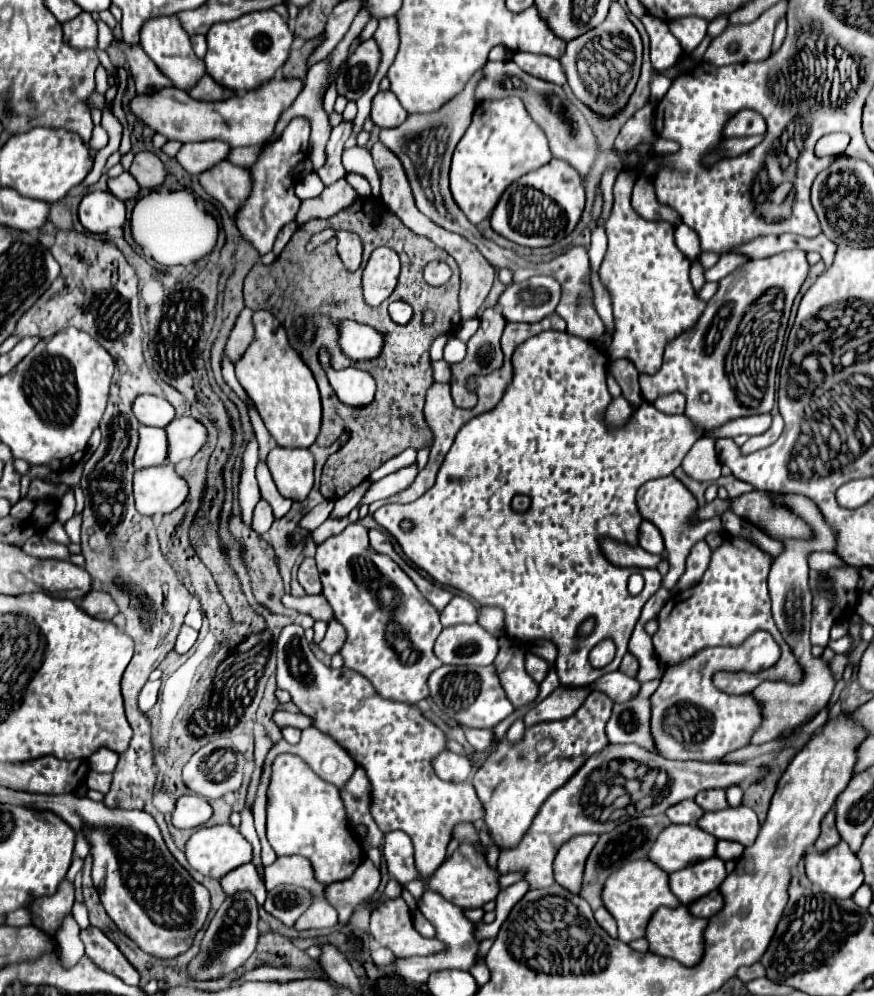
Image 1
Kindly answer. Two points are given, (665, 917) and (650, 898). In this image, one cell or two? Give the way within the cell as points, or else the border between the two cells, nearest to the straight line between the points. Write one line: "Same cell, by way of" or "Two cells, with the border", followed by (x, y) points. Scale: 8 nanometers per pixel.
Two cells, with the border (646, 939), (646, 931), (647, 926), (649, 925), (649, 920), (651, 919), (651, 916), (653, 916), (653, 914), (660, 907), (678, 908), (681, 905)

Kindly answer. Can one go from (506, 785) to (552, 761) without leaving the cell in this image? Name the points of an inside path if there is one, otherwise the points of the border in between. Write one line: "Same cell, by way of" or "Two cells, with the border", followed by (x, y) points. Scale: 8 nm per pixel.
Same cell, by way of (533, 784)

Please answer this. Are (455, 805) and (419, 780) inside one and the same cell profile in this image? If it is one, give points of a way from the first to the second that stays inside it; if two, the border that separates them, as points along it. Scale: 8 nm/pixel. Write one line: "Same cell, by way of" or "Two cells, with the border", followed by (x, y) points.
Same cell, by way of (454, 795), (439, 795)

